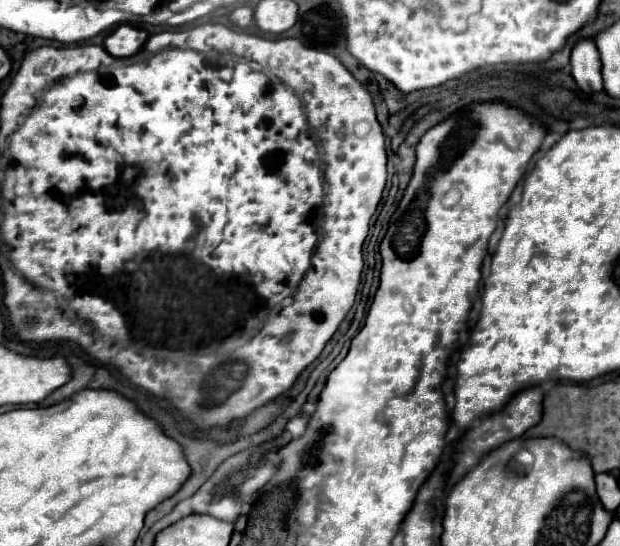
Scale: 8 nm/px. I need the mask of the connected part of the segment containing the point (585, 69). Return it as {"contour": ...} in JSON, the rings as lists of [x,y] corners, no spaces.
{"contour":[[[581,37],[571,49],[571,75],[577,87],[585,93],[597,93],[603,89],[601,59],[595,39]]]}

